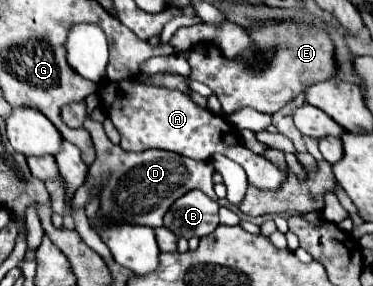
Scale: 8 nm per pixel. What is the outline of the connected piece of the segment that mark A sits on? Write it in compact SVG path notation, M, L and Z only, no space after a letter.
M127 77L121 81L105 79L99 89L99 101L105 109L107 117L121 133L121 147L125 151L147 151L147 149L165 149L195 161L205 161L213 153L223 153L225 157L239 163L251 185L259 189L277 189L283 183L285 173L279 171L265 157L249 151L241 145L239 135L233 125L229 125L223 117L213 115L207 109L201 109L191 101L189 95L181 91L171 91L165 87L153 87L141 83L137 77Z

